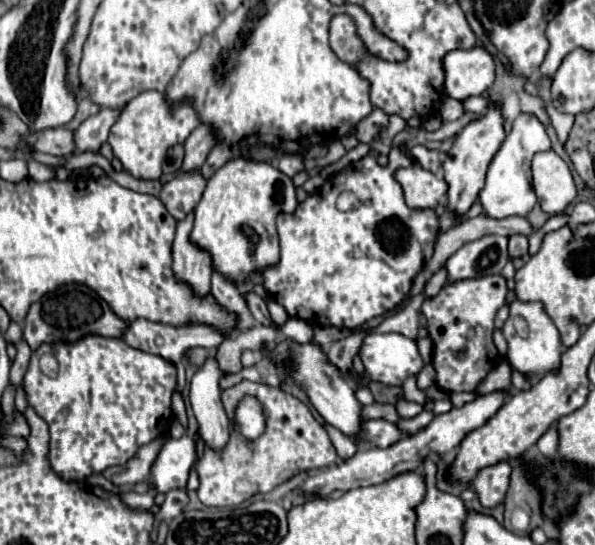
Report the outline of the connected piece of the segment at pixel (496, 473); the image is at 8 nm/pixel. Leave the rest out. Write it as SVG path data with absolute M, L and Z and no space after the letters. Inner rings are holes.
M496 462L482 468L474 478L474 490L480 496L482 506L498 506L504 502L512 466L510 462Z

